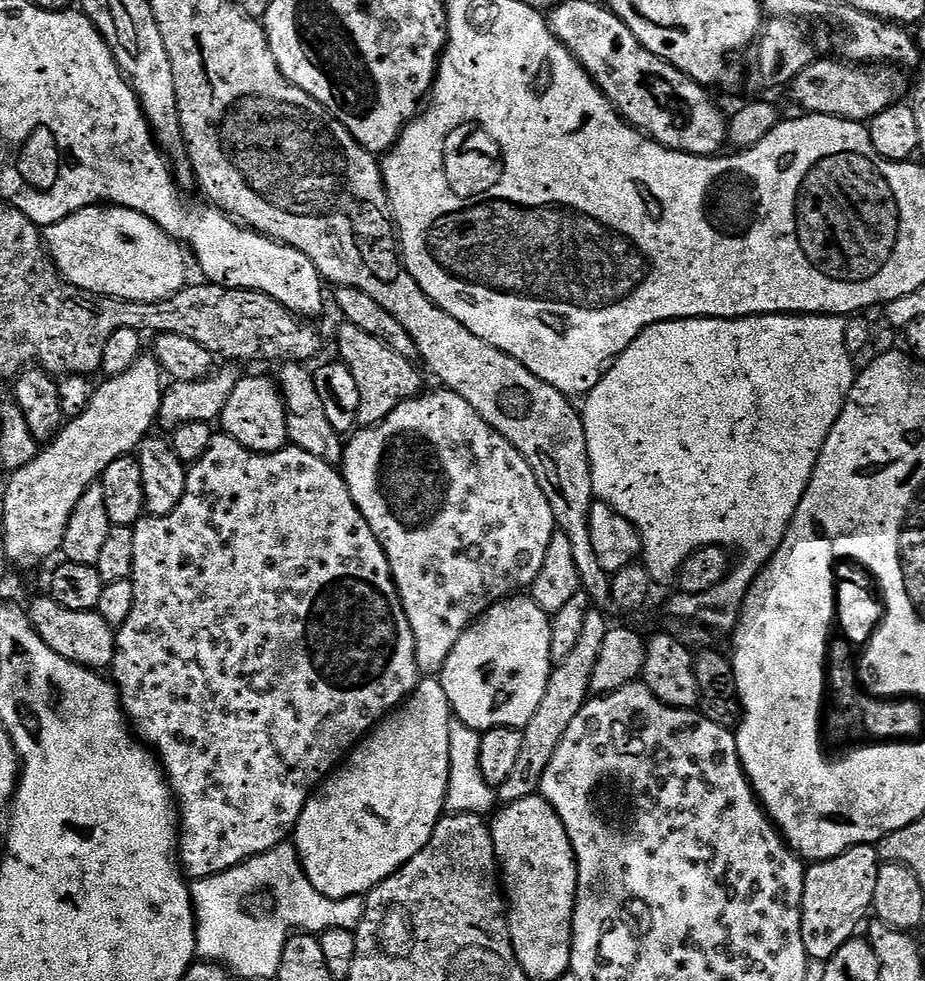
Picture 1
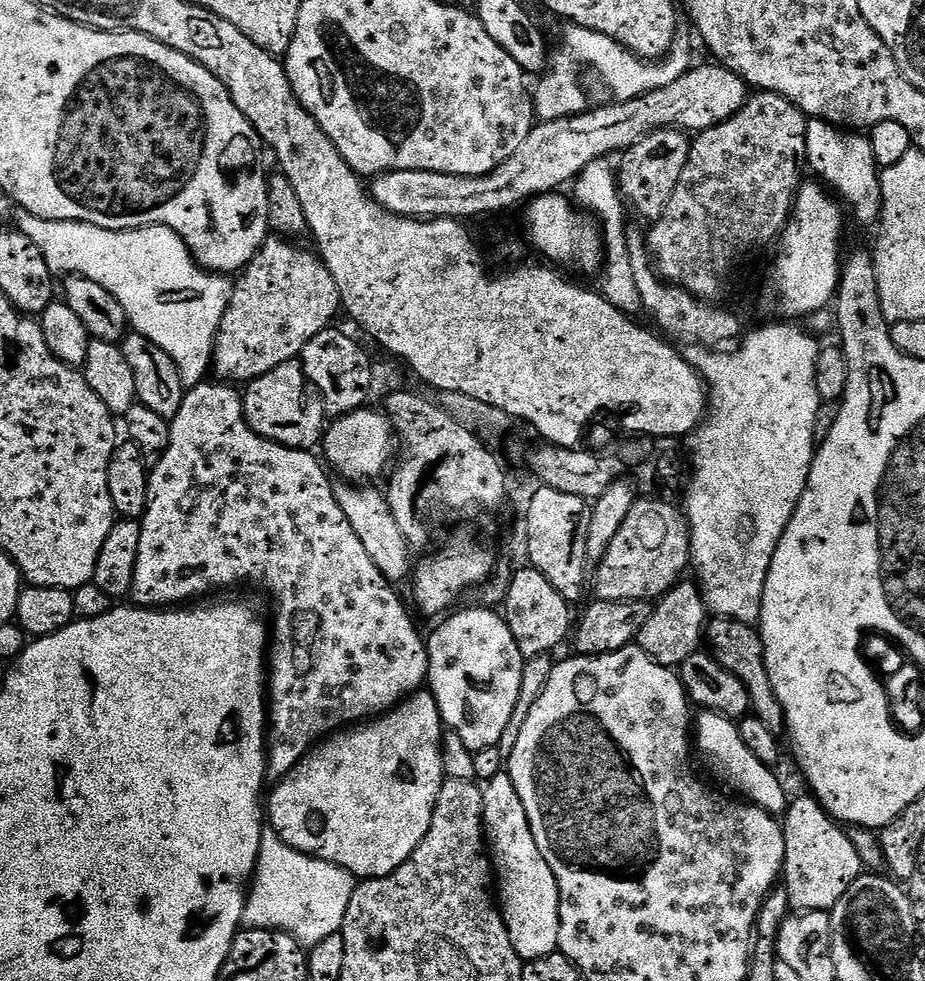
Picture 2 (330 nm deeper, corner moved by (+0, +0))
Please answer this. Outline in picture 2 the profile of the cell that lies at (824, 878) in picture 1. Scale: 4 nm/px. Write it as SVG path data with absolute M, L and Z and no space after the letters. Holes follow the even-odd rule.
M805 794L791 801L782 813L782 827L786 854L782 886L788 891L790 909L797 913L827 912L850 890L850 886L862 874L862 865L854 842L847 831L829 816L820 801Z

